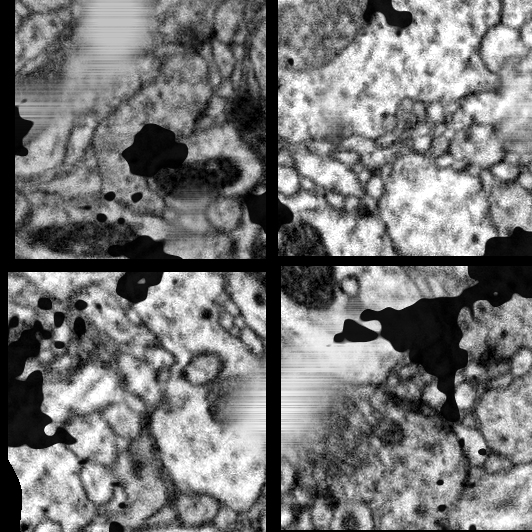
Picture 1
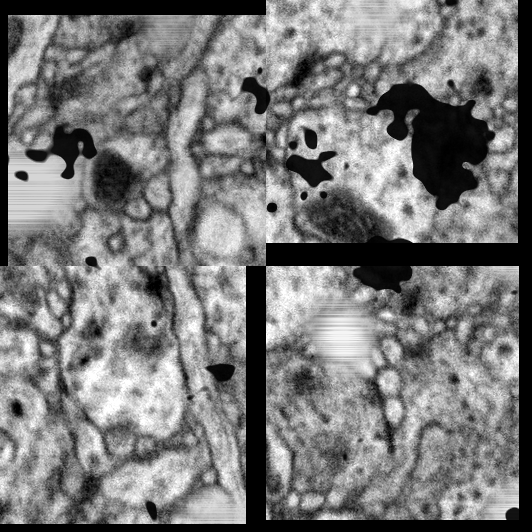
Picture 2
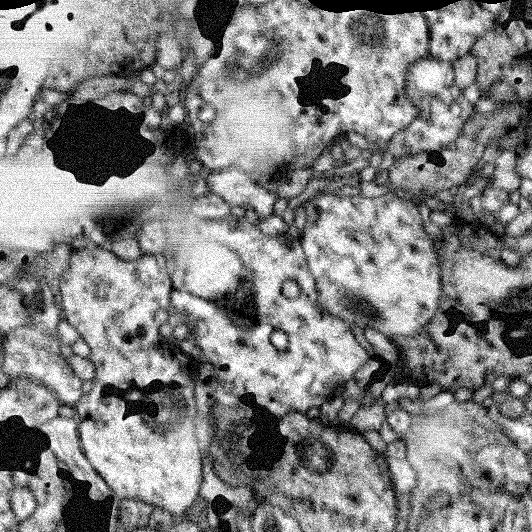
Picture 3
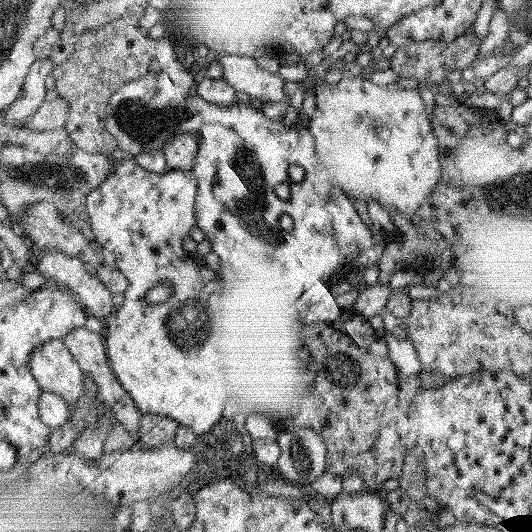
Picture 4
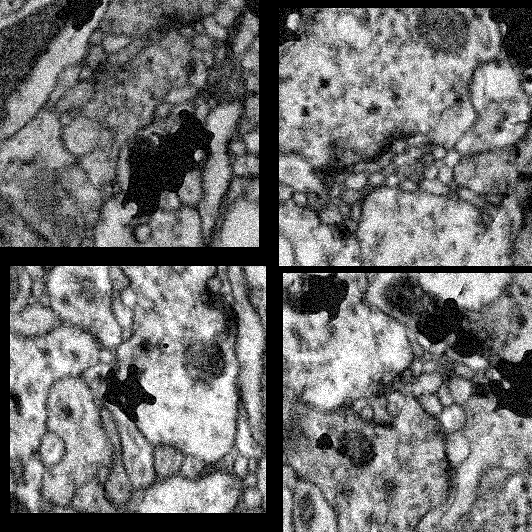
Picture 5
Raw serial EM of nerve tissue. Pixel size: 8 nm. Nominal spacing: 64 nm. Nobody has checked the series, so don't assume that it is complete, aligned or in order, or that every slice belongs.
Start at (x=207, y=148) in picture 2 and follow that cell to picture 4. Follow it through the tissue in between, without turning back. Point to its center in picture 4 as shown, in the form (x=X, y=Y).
(x=243, y=73)

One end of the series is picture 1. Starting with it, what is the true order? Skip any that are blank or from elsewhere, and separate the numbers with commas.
1, 4, 3, 5, 2

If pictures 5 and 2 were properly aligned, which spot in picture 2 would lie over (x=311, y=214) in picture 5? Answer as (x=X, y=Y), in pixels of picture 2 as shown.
(x=258, y=183)

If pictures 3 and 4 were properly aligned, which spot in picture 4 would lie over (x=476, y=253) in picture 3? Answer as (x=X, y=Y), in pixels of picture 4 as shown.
(x=482, y=139)

